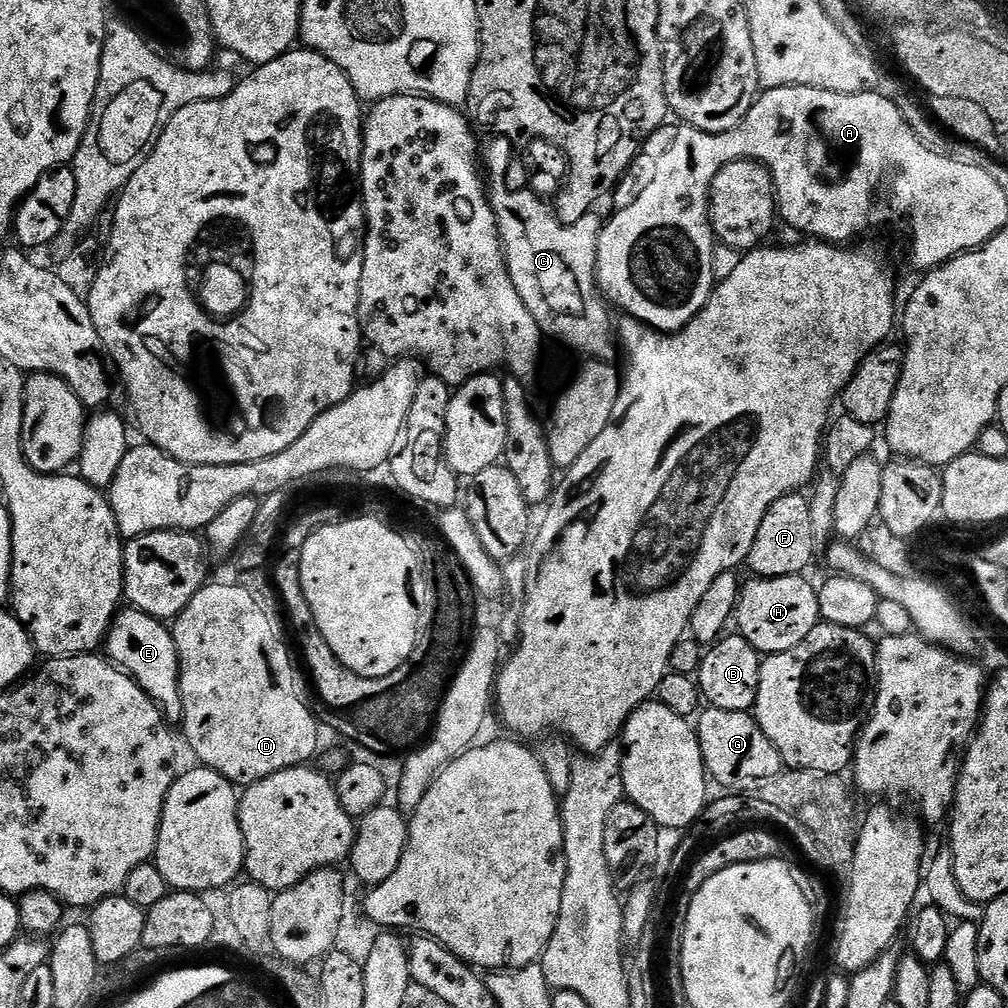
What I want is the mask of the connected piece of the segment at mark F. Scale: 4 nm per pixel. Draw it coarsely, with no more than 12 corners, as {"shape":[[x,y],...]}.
{"shape":[[807,495],[766,510],[746,561],[753,577],[807,573],[814,525]]}

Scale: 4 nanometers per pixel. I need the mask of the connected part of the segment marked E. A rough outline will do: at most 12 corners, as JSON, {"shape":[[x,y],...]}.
{"shape":[[116,613],[107,659],[165,717],[184,719],[180,655],[165,621]]}

